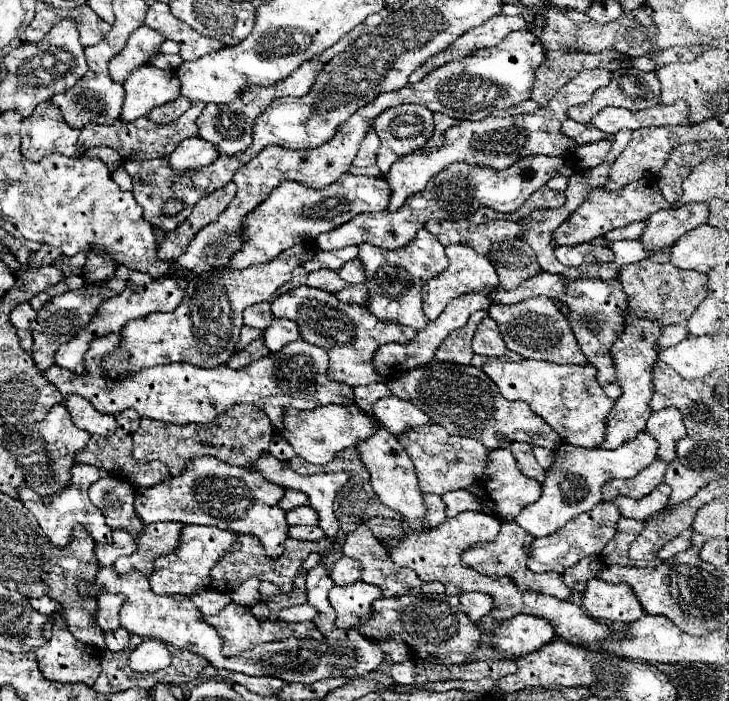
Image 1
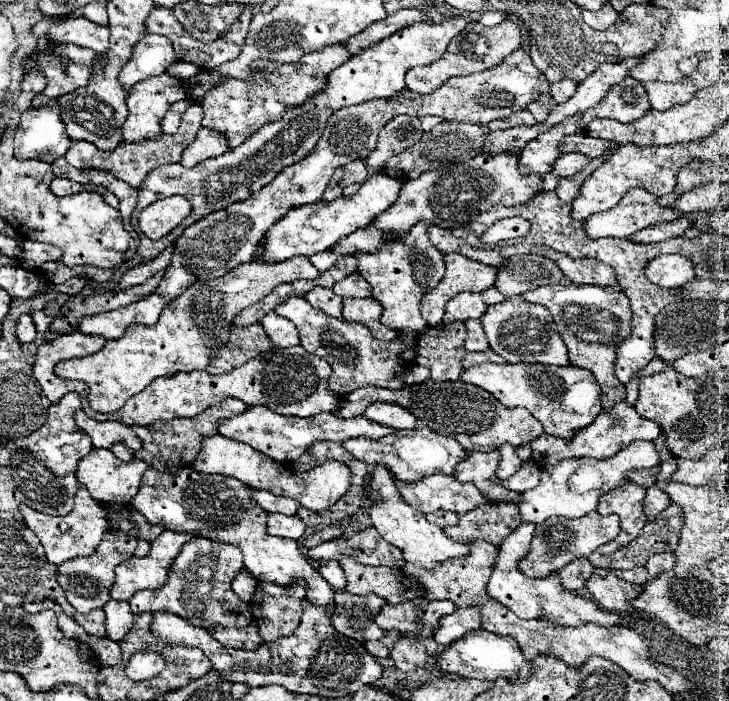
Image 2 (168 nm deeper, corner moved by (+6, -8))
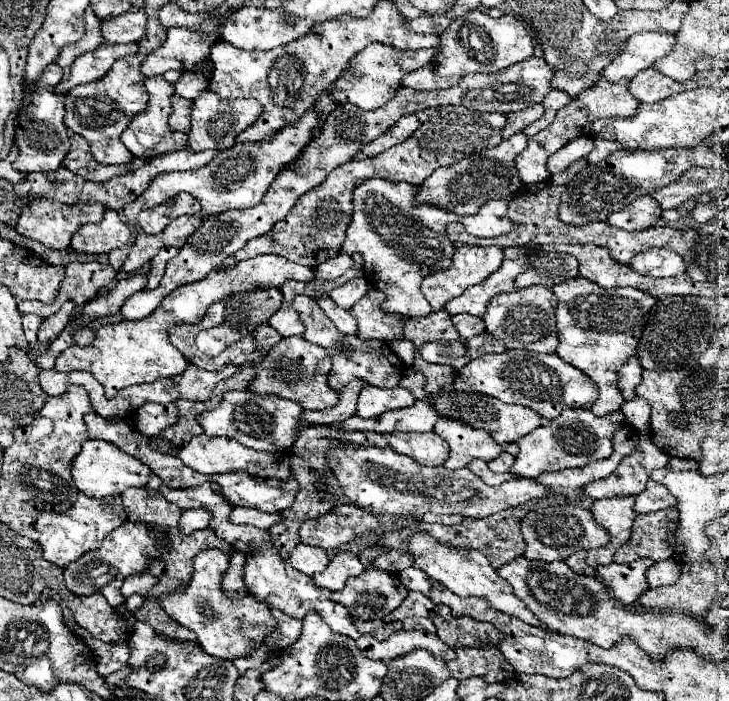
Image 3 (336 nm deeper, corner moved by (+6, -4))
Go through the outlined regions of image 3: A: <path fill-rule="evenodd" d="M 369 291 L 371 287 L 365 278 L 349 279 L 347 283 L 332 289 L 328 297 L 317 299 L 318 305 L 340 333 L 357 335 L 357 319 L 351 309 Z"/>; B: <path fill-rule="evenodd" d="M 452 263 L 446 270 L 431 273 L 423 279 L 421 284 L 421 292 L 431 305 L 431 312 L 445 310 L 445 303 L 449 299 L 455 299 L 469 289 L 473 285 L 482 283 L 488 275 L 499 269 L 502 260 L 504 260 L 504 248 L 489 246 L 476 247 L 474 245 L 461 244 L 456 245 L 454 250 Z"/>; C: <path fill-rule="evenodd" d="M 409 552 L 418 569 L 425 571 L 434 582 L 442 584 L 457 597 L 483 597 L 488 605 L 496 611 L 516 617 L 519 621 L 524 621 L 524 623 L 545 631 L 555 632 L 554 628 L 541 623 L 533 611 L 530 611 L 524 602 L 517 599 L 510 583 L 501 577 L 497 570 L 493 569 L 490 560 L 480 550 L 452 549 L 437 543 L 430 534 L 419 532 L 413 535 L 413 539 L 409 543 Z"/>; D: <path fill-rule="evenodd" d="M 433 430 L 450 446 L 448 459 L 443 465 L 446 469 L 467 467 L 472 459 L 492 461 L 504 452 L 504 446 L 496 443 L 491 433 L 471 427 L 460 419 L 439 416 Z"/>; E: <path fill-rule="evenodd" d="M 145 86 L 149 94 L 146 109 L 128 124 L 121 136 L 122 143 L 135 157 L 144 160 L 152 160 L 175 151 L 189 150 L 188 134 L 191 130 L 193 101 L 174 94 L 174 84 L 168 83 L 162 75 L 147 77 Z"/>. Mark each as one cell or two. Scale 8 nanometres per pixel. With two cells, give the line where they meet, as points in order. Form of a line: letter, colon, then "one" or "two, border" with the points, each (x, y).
A: two, border (328, 296), (343, 308), (350, 310)
B: one
C: one
D: one
E: two, border (173, 93), (169, 97), (171, 113), (168, 123), (174, 130), (187, 134)

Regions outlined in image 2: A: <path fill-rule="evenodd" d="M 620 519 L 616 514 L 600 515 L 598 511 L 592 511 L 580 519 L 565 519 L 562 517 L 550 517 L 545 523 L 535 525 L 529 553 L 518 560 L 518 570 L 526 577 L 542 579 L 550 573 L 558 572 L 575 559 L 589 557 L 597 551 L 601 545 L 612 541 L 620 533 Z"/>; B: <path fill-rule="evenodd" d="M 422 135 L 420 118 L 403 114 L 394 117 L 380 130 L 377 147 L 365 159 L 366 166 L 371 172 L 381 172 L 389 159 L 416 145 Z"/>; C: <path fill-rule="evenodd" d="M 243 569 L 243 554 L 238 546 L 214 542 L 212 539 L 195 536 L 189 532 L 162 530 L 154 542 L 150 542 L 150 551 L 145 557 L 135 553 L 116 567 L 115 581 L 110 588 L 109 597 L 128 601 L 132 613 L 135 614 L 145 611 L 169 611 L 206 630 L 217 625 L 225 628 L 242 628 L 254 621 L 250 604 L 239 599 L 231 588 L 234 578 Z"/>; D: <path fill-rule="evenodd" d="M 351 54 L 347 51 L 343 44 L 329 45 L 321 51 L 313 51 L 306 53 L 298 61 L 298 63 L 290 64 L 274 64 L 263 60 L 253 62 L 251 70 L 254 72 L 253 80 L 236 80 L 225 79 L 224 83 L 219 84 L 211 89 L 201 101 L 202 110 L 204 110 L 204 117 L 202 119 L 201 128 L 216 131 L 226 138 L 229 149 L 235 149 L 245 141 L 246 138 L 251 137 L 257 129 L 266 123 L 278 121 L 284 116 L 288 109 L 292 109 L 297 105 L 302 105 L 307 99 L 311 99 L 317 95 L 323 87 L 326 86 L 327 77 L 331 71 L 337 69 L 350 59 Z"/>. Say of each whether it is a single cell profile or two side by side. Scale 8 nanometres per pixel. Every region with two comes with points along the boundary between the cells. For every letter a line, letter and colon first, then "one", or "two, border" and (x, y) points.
A: one
B: one
C: two, border (194, 537), (181, 547), (173, 559), (164, 584), (157, 588), (140, 589), (128, 601)
D: one

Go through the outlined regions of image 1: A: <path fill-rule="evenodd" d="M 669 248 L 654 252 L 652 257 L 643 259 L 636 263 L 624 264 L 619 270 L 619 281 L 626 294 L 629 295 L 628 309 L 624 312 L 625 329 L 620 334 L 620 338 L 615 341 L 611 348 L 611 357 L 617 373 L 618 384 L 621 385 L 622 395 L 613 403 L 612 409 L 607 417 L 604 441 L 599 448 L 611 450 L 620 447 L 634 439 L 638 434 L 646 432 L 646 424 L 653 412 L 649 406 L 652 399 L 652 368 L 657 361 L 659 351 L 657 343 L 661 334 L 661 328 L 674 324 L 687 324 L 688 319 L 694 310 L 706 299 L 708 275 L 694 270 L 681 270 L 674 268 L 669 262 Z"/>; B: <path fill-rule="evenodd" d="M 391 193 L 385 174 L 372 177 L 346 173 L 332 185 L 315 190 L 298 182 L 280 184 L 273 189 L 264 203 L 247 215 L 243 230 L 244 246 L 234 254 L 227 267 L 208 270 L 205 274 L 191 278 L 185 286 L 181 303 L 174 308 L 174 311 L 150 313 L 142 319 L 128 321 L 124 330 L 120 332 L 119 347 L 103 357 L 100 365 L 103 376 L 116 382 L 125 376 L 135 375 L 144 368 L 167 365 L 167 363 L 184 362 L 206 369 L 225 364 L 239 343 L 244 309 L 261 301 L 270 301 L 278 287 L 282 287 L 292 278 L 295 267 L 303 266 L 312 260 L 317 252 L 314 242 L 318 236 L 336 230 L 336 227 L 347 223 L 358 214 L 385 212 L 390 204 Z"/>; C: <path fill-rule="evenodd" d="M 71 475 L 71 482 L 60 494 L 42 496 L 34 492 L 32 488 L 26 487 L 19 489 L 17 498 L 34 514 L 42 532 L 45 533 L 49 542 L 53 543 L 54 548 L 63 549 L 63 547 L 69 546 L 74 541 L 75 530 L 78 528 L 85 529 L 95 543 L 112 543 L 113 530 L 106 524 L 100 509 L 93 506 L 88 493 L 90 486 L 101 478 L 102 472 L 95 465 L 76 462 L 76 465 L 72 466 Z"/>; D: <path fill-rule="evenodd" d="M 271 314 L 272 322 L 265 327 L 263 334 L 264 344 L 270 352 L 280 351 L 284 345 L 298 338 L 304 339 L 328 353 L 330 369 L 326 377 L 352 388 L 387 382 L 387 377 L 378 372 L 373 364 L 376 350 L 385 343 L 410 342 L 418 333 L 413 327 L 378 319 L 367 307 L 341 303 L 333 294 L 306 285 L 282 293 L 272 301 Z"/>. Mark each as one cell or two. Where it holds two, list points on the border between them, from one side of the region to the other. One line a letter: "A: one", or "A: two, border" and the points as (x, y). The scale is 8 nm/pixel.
A: two, border (627, 309), (636, 317), (654, 320), (661, 327)
B: two, border (313, 243), (305, 242), (290, 246), (268, 262), (261, 262), (243, 268), (226, 267)
C: one
D: two, border (273, 318), (282, 317), (293, 320), (299, 328), (301, 337)

